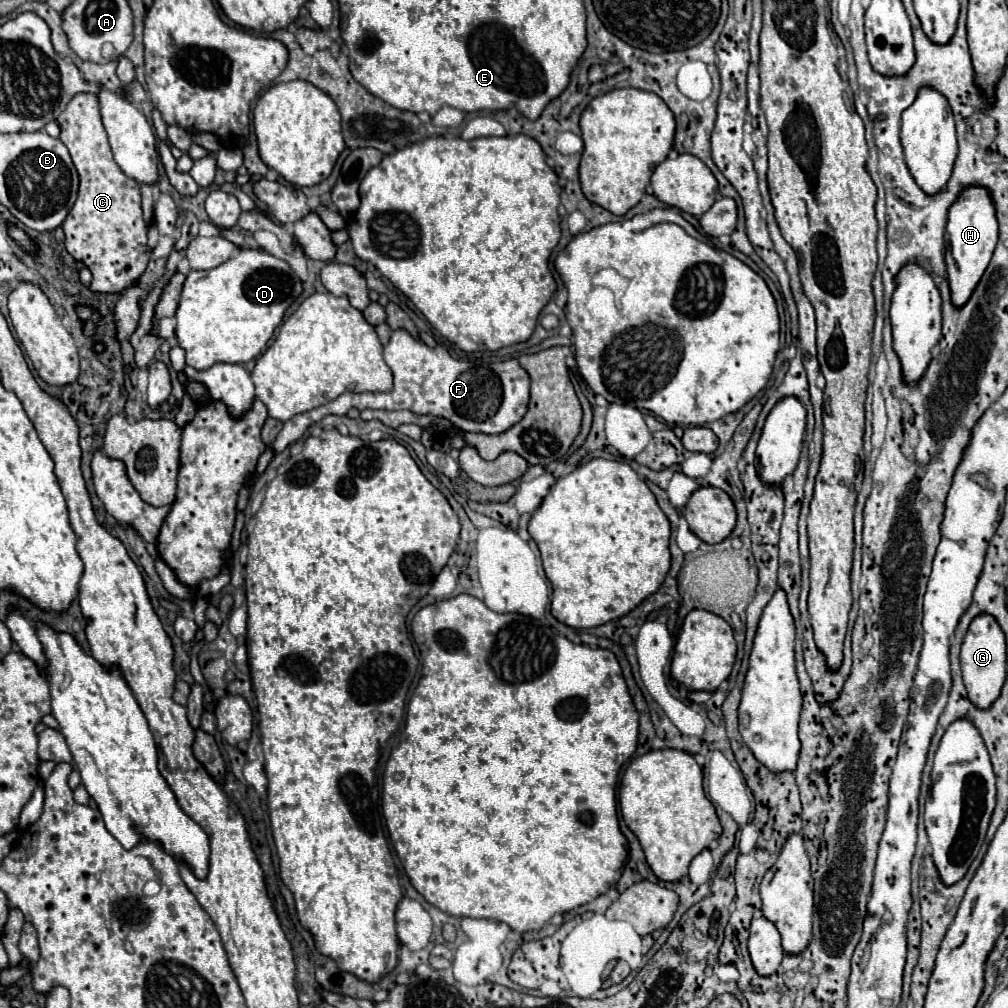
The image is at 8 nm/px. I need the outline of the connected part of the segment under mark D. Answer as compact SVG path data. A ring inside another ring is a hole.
M246 247L210 271L190 271L176 309L176 337L186 351L186 363L208 369L214 363L256 359L300 293L302 281L292 267L262 249Z

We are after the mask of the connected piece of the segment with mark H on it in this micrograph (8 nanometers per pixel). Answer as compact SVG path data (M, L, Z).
M964 187L958 193L958 199L948 209L946 223L946 265L948 265L948 281L952 291L952 301L956 307L962 307L978 285L988 261L994 253L998 241L998 221L996 209L986 187Z

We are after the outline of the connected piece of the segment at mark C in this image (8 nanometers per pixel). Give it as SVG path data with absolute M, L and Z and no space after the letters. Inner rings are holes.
M94 93L74 95L66 111L58 117L58 125L60 141L68 147L80 175L78 199L62 223L66 233L66 251L92 271L92 291L120 293L146 271L152 253L146 245L148 225L142 219L140 185L130 177L124 177L112 157L98 97Z

